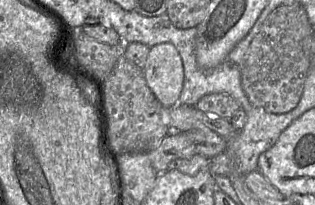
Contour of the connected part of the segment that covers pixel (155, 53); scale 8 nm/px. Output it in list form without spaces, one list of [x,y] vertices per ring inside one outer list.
[[[169,42],[150,47],[142,70],[159,103],[165,108],[176,106],[184,82],[183,63],[176,47]]]

